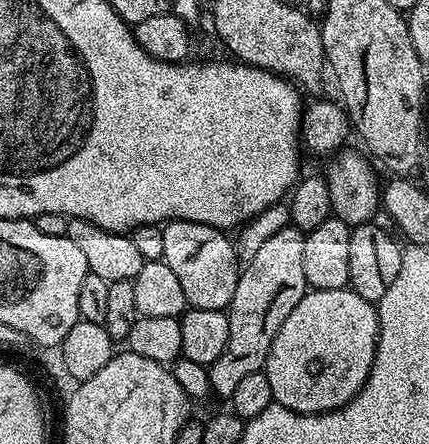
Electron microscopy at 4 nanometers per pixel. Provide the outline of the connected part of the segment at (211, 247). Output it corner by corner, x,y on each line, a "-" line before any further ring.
197,221
167,222
162,232
162,260
177,277
188,306
191,309
225,311
233,299
241,272
240,259
233,241
223,231
198,224

